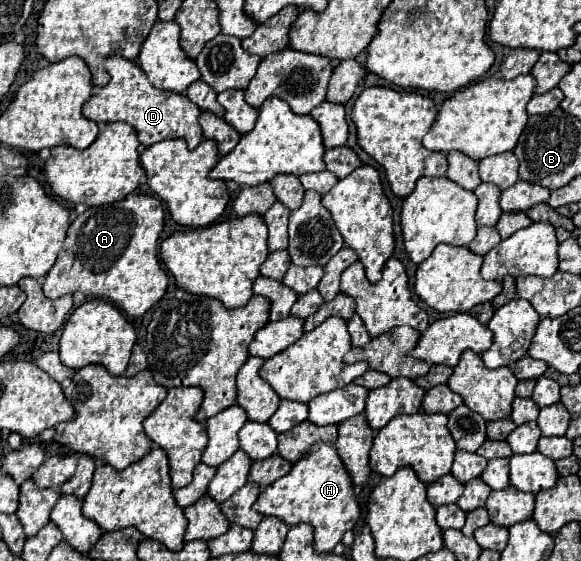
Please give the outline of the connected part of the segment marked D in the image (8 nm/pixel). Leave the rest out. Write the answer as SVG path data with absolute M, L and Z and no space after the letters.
M111 56L105 68L111 74L111 82L95 90L95 94L83 104L83 116L91 118L93 122L127 122L137 130L139 142L143 146L151 146L167 138L185 138L189 148L199 146L199 142L203 140L203 132L199 132L201 112L199 108L195 108L195 104L191 104L191 100L187 100L187 96L153 88L145 72L133 60Z

